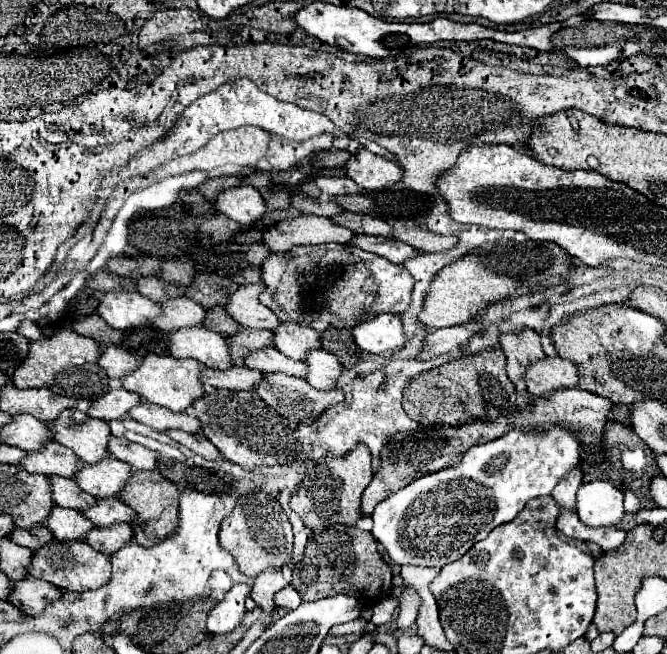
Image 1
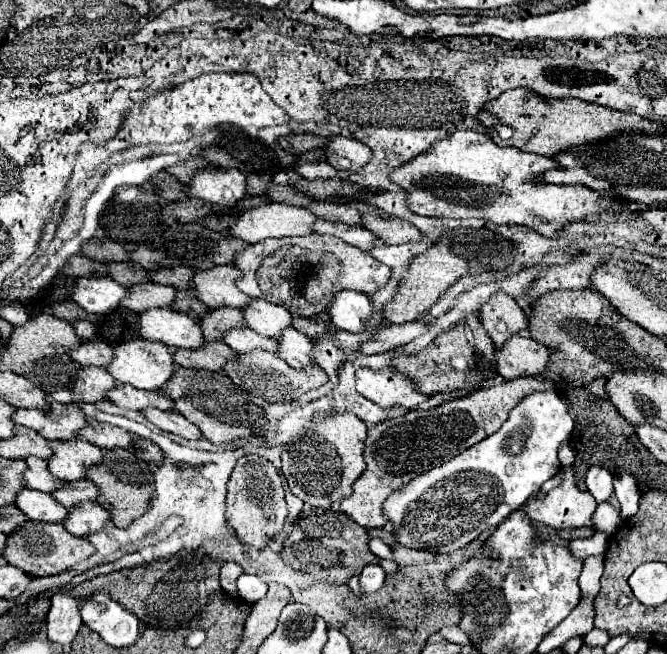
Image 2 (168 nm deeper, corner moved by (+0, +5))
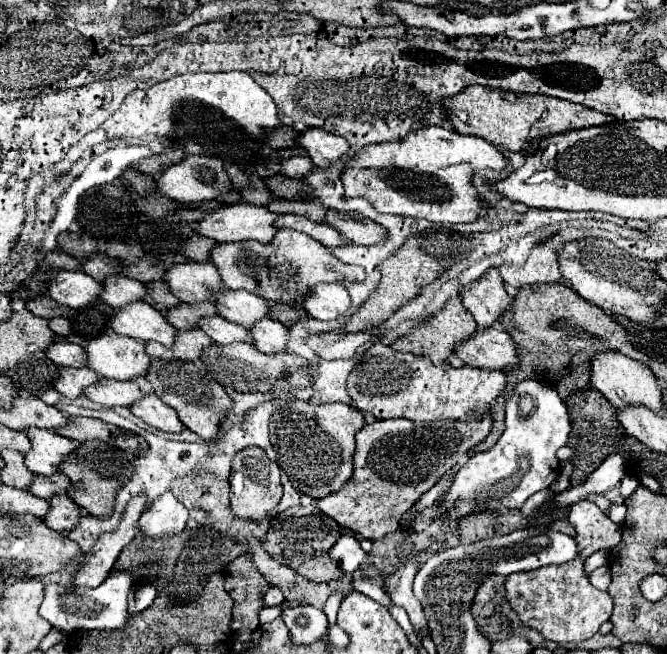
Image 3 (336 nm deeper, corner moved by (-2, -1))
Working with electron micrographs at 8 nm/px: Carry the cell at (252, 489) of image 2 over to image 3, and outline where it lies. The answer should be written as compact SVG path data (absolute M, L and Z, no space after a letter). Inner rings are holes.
M258 447L240 449L232 459L232 471L230 471L230 505L234 515L258 521L266 517L272 507L278 505L280 497L282 497L282 483L278 465L272 459L268 459L266 453Z

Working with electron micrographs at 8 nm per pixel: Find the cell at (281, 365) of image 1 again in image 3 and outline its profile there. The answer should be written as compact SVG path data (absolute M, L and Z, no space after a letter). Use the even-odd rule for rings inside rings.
M220 315L200 319L200 321L198 321L198 327L200 327L214 343L220 343L220 345L228 345L228 343L234 343L234 341L246 341L246 343L252 341L248 329L244 329L242 325L230 323L230 321L226 321L224 317L220 317Z

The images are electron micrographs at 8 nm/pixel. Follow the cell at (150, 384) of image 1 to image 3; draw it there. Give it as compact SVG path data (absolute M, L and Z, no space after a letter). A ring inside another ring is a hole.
M114 331L86 341L82 349L88 355L88 367L94 369L98 377L132 381L138 375L146 375L150 367L144 343Z

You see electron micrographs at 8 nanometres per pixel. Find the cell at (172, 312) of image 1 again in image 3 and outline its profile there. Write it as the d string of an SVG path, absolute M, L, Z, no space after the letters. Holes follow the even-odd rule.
M114 275L114 277L106 277L102 281L102 295L98 295L102 301L106 301L110 307L122 307L126 303L132 301L140 301L146 295L146 287L130 277L122 277L122 275Z

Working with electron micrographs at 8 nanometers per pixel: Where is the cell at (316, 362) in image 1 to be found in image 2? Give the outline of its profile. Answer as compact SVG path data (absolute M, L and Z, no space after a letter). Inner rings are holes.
M286 329L278 339L280 349L278 355L292 365L294 369L304 369L306 365L314 365L314 343L296 329Z

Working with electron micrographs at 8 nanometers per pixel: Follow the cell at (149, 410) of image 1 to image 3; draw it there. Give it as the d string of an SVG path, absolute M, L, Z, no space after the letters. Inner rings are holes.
M100 379L98 385L86 387L84 395L90 401L100 403L104 407L116 407L116 405L128 407L130 403L140 399L144 393L132 381L122 383L122 381L112 381L112 379Z

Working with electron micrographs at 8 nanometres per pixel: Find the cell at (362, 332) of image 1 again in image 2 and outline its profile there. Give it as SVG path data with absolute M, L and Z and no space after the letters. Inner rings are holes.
M340 291L328 309L332 323L348 333L364 333L372 311L370 297L358 291Z

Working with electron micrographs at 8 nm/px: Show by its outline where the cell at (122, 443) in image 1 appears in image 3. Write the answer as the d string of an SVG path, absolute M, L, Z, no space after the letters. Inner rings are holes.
M68 417L66 427L58 427L54 431L78 443L90 439L104 439L104 441L110 439L110 427L100 419L88 419L88 417Z

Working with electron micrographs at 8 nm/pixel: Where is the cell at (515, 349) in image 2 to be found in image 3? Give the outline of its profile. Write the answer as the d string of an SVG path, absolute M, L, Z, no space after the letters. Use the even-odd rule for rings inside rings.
M486 327L476 329L472 339L464 339L456 345L454 355L472 367L486 367L486 369L500 369L516 367L518 355L516 345L506 331L500 327Z

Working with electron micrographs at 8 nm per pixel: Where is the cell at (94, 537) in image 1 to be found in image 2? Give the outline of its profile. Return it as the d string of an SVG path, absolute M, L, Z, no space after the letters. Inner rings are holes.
M84 503L70 511L64 527L76 537L88 537L92 533L100 533L104 525L110 521L110 513L98 503Z

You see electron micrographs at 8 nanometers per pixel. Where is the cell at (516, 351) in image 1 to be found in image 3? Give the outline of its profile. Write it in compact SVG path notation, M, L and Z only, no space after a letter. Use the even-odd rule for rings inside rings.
M496 267L488 269L478 281L460 287L462 305L476 319L478 327L492 327L494 321L510 307L510 297Z

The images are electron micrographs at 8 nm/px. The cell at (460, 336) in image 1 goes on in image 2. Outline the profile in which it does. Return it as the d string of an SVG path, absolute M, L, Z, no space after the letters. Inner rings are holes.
M404 323L404 325L384 325L378 335L360 347L360 353L386 353L398 349L416 337L428 333L428 323Z

